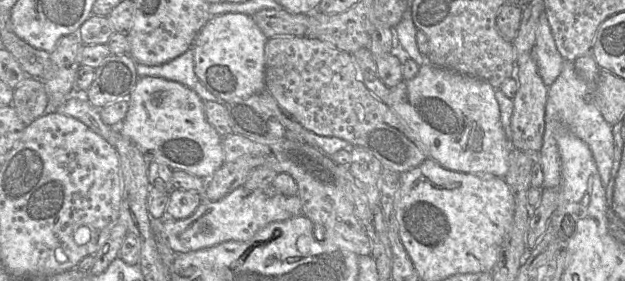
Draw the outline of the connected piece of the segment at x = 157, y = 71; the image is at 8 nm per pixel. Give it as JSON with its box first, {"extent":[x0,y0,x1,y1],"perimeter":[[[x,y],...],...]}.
{"extent":[136,47,223,103],"perimeter":[[[192,47],[167,63],[157,66],[137,64],[136,70],[139,78],[159,77],[176,81],[196,92],[202,101],[223,103],[218,97],[209,92],[195,75]]]}

